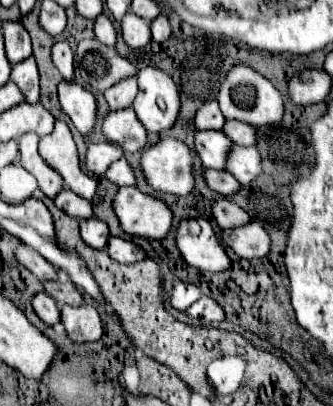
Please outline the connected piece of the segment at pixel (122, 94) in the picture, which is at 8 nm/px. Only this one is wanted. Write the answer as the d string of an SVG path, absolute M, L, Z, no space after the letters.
M128 77L116 85L112 85L110 89L104 91L104 97L110 105L112 111L118 111L118 109L126 109L126 107L132 107L132 101L138 93L138 85L136 85L136 79L134 77Z

